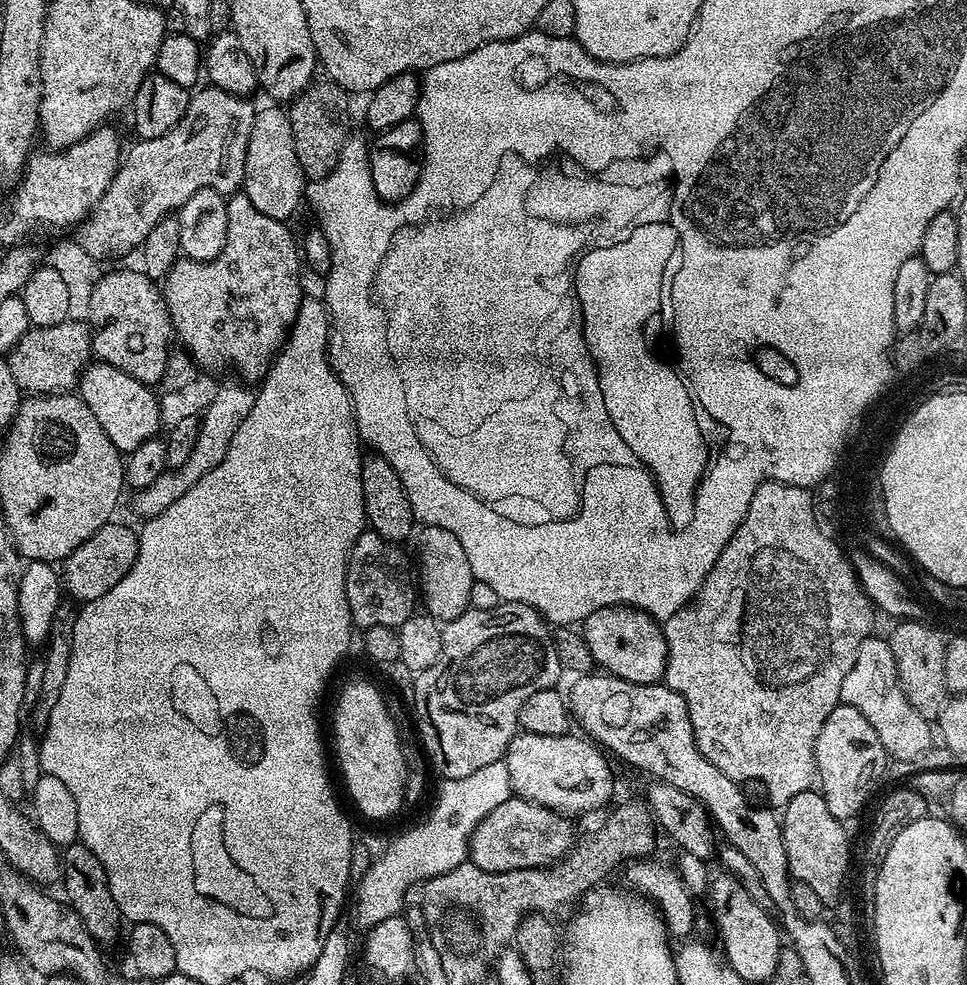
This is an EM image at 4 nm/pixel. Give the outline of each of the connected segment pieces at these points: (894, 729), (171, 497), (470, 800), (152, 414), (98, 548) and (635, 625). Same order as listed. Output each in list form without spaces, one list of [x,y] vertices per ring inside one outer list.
[[[879,635],[868,636],[858,646],[858,658],[854,658],[854,666],[850,666],[850,674],[842,682],[843,703],[854,706],[870,726],[874,726],[874,734],[883,741],[884,747],[891,759],[916,760],[932,744],[934,728],[926,717],[904,697],[900,689],[900,679],[896,663],[892,657],[892,645],[887,639],[879,640]]]
[[[235,383],[224,384],[213,394],[208,409],[202,412],[198,442],[194,442],[194,450],[190,450],[186,462],[182,462],[182,466],[163,472],[158,479],[150,482],[150,486],[139,489],[133,495],[136,497],[132,500],[132,508],[140,518],[153,520],[158,514],[162,514],[162,510],[166,510],[166,506],[174,506],[174,502],[178,502],[178,498],[182,498],[182,494],[186,494],[186,490],[190,490],[190,486],[198,482],[198,478],[210,474],[210,470],[214,470],[214,466],[218,466],[218,462],[226,458],[226,450],[230,450],[230,438],[234,438],[238,426],[242,426],[242,418],[246,418],[246,414],[250,414],[250,410],[256,405],[253,389],[248,389],[251,387],[243,383]]]
[[[495,760],[493,764],[482,766],[482,770],[475,770],[474,774],[469,774],[464,778],[454,778],[453,780],[441,779],[440,793],[436,796],[436,805],[428,812],[428,817],[421,824],[416,824],[413,828],[405,830],[401,836],[392,836],[387,850],[382,855],[368,864],[365,876],[360,880],[360,889],[356,892],[356,920],[364,930],[375,927],[386,918],[397,915],[404,904],[404,895],[412,887],[423,885],[436,876],[441,876],[447,872],[452,872],[458,865],[465,863],[469,859],[468,841],[472,838],[472,831],[494,810],[494,806],[502,806],[512,795],[512,783],[510,774],[503,760]]]
[[[103,362],[89,363],[78,377],[78,395],[84,405],[98,418],[98,426],[106,430],[106,438],[114,442],[121,454],[133,452],[138,445],[153,439],[160,428],[160,404],[149,385],[130,378],[122,370]]]
[[[116,523],[103,524],[90,538],[86,538],[86,542],[82,542],[82,546],[78,546],[78,550],[62,561],[62,584],[67,595],[69,592],[73,596],[73,601],[87,602],[102,598],[102,594],[106,594],[106,590],[114,590],[114,586],[126,578],[130,566],[134,566],[140,549],[137,529]]]
[[[628,604],[602,606],[602,610],[594,610],[594,614],[582,621],[582,635],[595,663],[604,667],[601,669],[607,675],[617,676],[631,684],[655,684],[664,680],[664,668],[668,665],[668,643],[664,630],[654,617],[641,608],[631,608]]]

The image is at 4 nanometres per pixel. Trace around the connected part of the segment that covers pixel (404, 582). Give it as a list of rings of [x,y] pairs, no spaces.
[[[365,530],[356,540],[346,566],[346,602],[357,629],[370,626],[399,629],[417,611],[418,588],[414,583],[414,568],[408,565],[400,548],[403,547],[371,530]]]

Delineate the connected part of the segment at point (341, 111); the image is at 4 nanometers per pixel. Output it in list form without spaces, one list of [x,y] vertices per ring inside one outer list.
[[[320,79],[309,84],[295,100],[291,101],[290,107],[287,109],[290,118],[290,130],[294,130],[294,150],[298,154],[298,162],[302,166],[305,177],[312,182],[322,179],[335,168],[336,159],[340,157],[340,152],[344,149],[344,141],[350,136],[350,132],[348,132],[349,93],[339,88],[332,80]]]

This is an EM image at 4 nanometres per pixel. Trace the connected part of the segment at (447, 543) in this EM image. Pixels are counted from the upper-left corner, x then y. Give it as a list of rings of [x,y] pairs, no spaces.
[[[425,525],[418,538],[418,584],[423,609],[427,615],[445,624],[467,611],[470,602],[470,590],[473,589],[475,576],[467,561],[462,544],[450,530]]]

